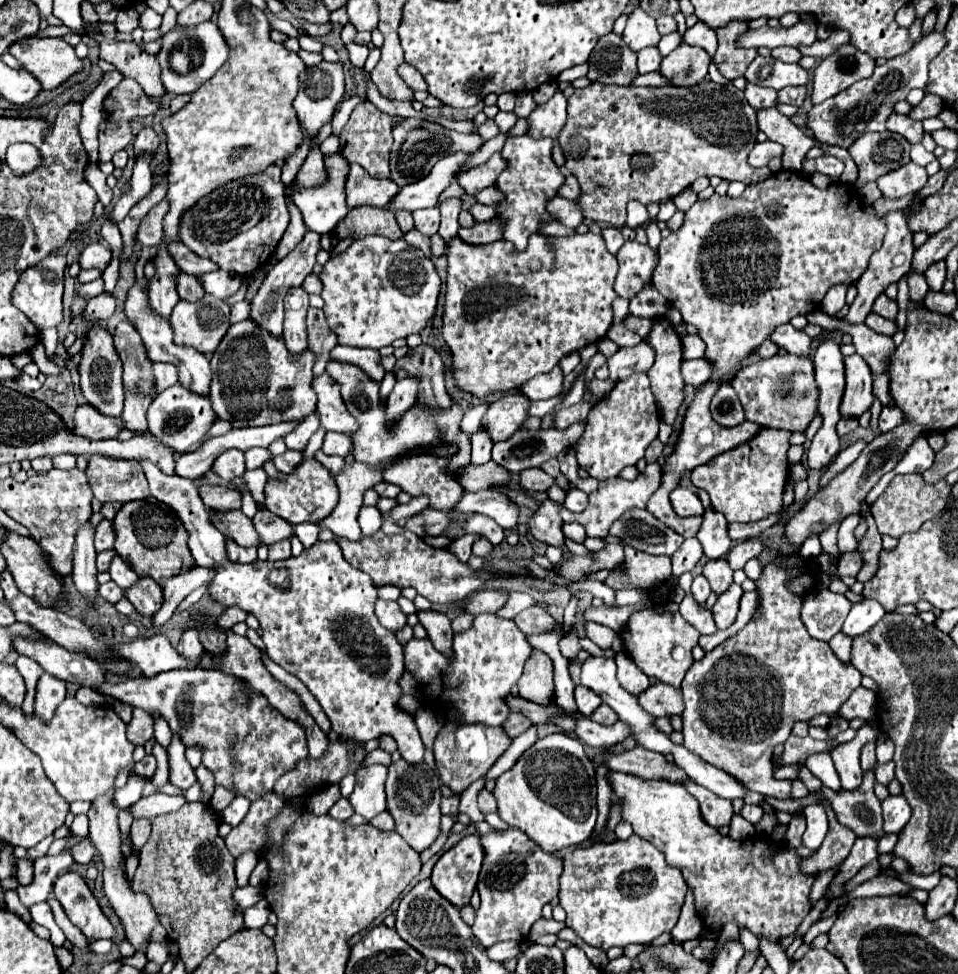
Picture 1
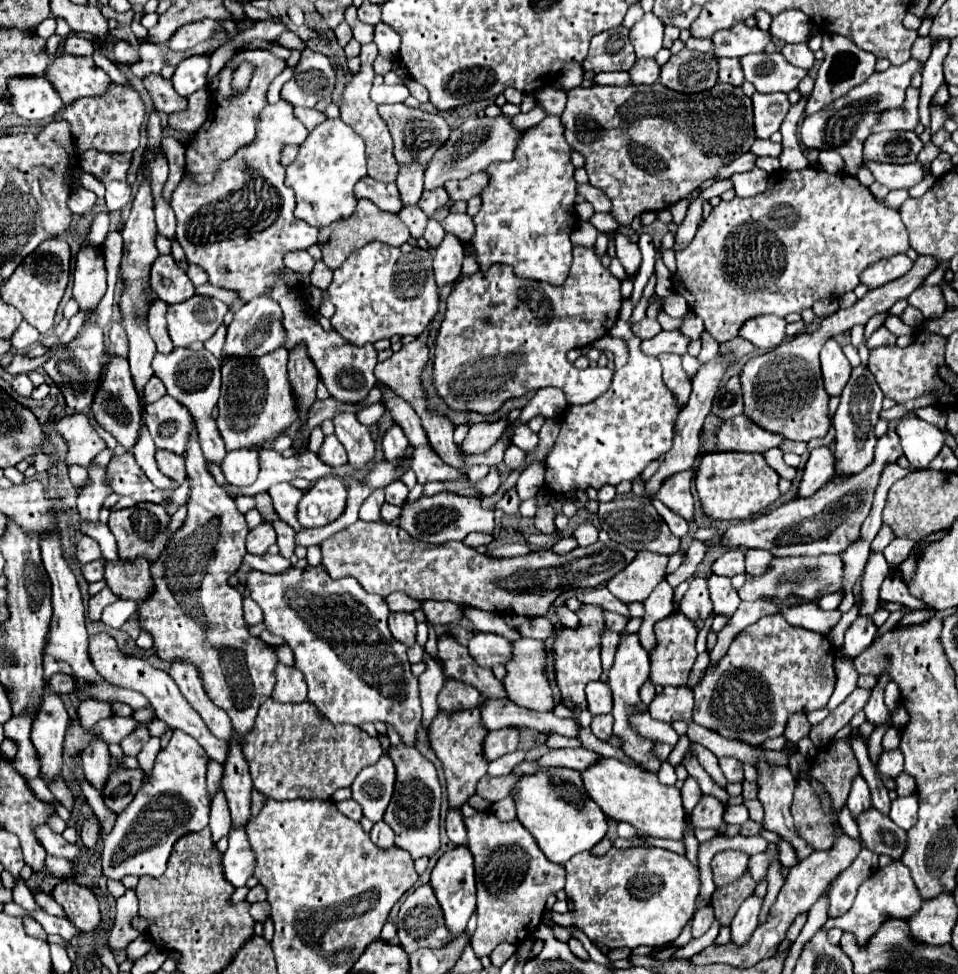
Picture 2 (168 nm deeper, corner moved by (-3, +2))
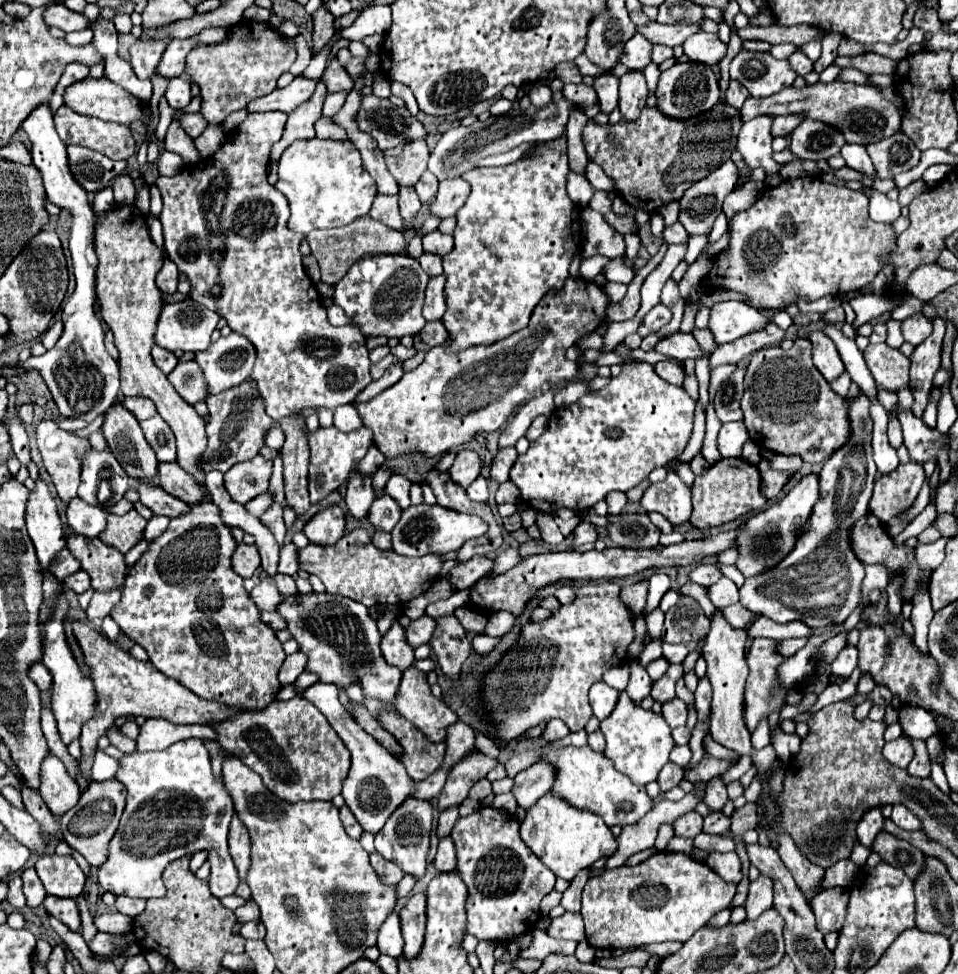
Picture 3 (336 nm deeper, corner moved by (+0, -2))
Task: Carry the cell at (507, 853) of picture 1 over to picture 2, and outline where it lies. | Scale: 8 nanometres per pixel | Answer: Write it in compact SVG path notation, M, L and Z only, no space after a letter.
M476 811L472 817L464 817L464 825L468 831L468 849L474 857L474 871L476 871L476 889L478 889L478 927L472 937L472 949L478 957L490 955L492 949L500 943L522 943L524 939L532 937L542 921L542 913L546 907L546 899L560 889L564 889L564 867L550 863L540 847L536 845L534 837L524 829L524 825L514 821L500 821L492 811Z

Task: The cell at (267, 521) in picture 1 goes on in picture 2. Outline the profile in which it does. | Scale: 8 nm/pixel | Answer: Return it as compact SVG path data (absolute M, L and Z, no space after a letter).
M260 523L256 529L252 529L248 533L246 551L250 555L264 555L272 543L276 543L276 533L274 533L272 525L270 523Z

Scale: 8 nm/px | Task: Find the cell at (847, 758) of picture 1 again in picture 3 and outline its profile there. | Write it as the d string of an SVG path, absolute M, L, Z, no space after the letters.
M873 807L857 823L857 839L865 847L871 847L871 843L879 831L883 831L883 815L881 815L879 807Z

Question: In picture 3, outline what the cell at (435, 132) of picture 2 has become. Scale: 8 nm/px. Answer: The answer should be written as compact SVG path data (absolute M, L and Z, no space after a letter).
M375 95L363 97L357 121L359 129L369 133L383 151L405 145L405 141L427 139L427 129L407 107L395 107L389 99L379 99Z

